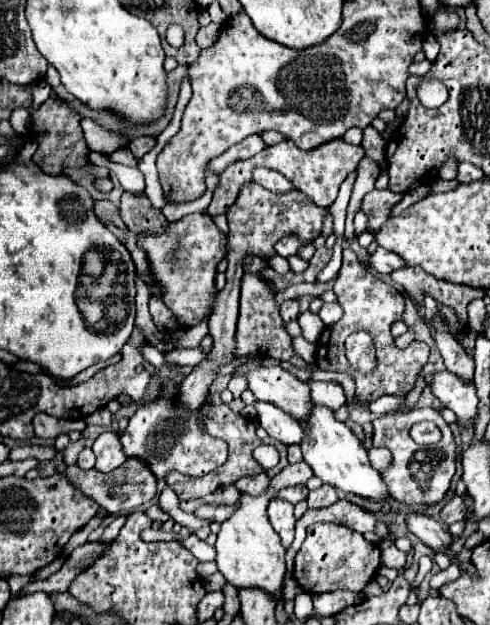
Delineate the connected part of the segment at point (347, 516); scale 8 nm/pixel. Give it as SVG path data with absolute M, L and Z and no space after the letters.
M341 499L339 503L327 507L327 509L315 509L315 511L307 511L295 527L295 541L286 550L285 563L289 573L293 573L293 565L295 565L295 555L300 550L307 529L313 523L337 523L337 525L345 525L357 533L367 533L375 529L375 515L367 513L365 509Z

